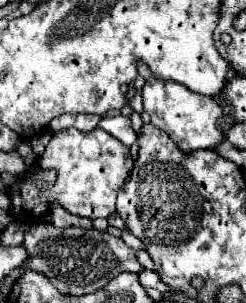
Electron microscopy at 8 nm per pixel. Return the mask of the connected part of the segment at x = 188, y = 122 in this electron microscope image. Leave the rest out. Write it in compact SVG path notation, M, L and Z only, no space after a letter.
M151 75L151 79L147 79L143 87L143 109L145 113L149 113L151 123L163 129L185 153L191 153L195 149L215 149L225 139L217 127L221 107L211 97L195 95L175 81L161 81Z

